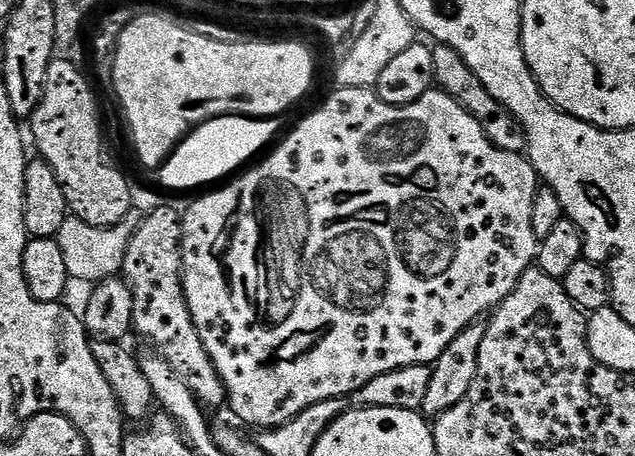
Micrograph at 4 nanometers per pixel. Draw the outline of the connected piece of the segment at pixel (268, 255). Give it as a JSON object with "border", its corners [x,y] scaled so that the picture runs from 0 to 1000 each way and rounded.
{"border":[[[529,191],[524,208],[506,230],[499,243],[491,243],[468,279],[461,276],[454,289],[450,309],[438,318],[438,327],[419,353],[413,353],[402,371],[391,375],[378,390],[365,395],[364,401],[348,408],[345,414],[335,414],[326,423],[317,425],[291,461],[287,471],[287,581],[290,583],[290,649],[293,669],[299,678],[299,695],[312,726],[312,739],[318,743],[318,757],[337,796],[337,809],[343,809],[343,827],[350,827],[353,851],[359,857],[356,877],[357,890],[365,890],[365,901],[384,928],[392,928],[402,941],[420,941],[436,936],[488,897],[501,879],[515,875],[539,875],[553,871],[559,857],[570,853],[576,836],[589,836],[602,818],[614,818],[620,809],[635,805],[650,805],[652,800],[679,800],[687,794],[696,774],[702,774],[702,757],[715,748],[742,708],[761,702],[770,686],[780,684],[803,643],[816,625],[822,599],[828,599],[844,572],[844,553],[847,548],[847,526],[839,500],[839,456],[844,419],[847,412],[847,386],[844,373],[838,368],[838,355],[830,338],[816,331],[787,331],[772,309],[772,300],[762,289],[762,276],[745,257],[742,243],[735,243],[726,226],[721,224],[704,200],[682,195],[672,200],[658,221],[652,221],[638,235],[622,235],[608,230],[592,208],[591,197],[583,191]]]}

